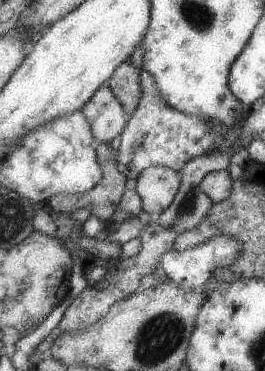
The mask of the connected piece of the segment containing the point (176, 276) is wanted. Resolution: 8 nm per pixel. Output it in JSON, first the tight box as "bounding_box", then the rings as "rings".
{"bounding_box":[158,234,240,291],"rings":[[[218,234],[192,249],[167,251],[161,255],[158,266],[178,287],[192,291],[199,289],[211,277],[213,269],[230,265],[240,254],[239,242]]]}

